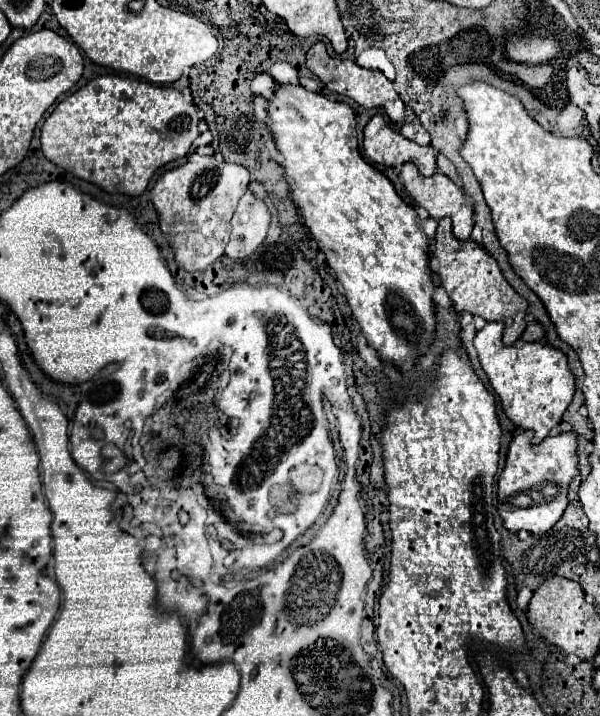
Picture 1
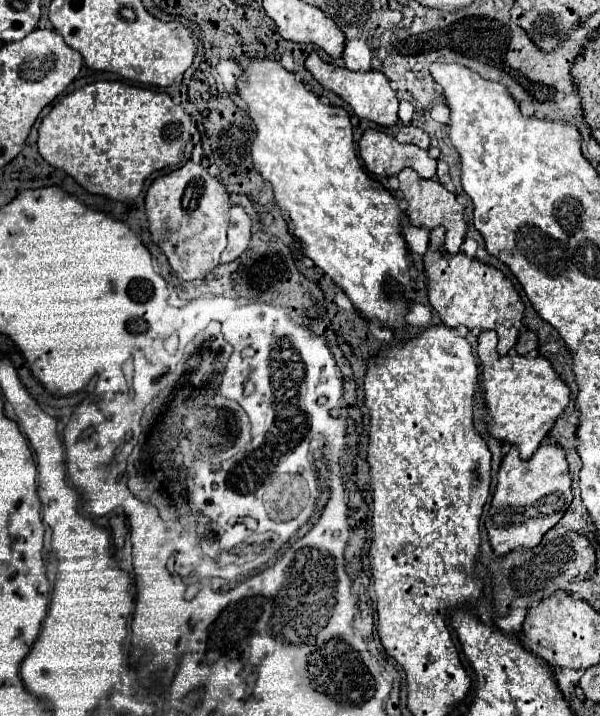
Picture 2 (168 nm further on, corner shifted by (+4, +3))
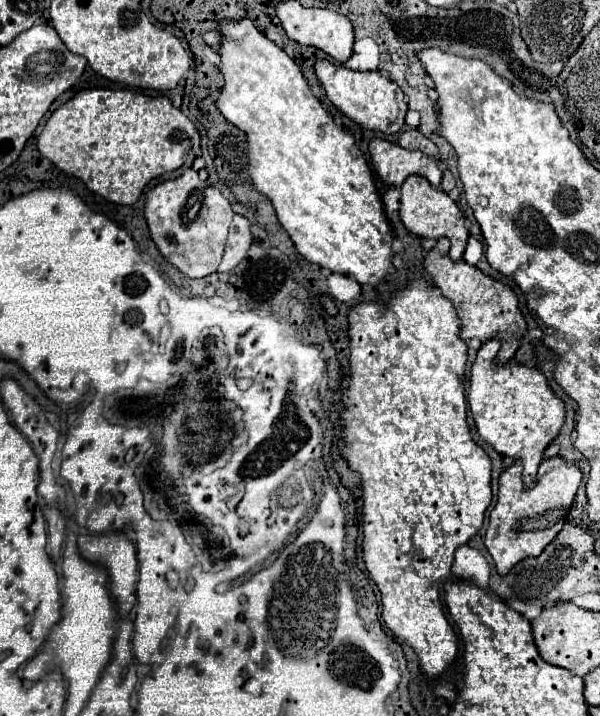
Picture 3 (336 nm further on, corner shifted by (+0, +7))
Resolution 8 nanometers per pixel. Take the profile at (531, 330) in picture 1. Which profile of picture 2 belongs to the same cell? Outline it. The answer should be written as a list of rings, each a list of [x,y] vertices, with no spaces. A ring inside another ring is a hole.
[[[524,330],[520,336],[518,336],[518,342],[516,342],[516,354],[530,354],[538,348],[538,336],[530,330]]]

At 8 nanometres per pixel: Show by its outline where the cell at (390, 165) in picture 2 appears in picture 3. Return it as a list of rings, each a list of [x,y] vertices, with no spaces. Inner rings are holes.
[[[374,138],[368,144],[372,166],[376,174],[386,182],[400,186],[408,176],[418,174],[424,176],[432,186],[438,186],[442,180],[442,172],[436,158],[420,154],[418,150],[400,148],[394,142],[384,138]]]

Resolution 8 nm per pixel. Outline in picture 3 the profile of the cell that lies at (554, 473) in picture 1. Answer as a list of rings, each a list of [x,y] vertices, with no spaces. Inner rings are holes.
[[[552,456],[540,462],[536,480],[526,486],[520,476],[520,462],[516,460],[500,476],[498,502],[490,512],[490,526],[484,544],[496,564],[498,574],[506,574],[516,562],[526,556],[538,556],[546,544],[562,530],[566,516],[574,504],[582,472],[572,462]]]

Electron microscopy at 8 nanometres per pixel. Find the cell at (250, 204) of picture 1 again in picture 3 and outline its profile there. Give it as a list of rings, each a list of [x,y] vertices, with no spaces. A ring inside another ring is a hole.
[[[236,214],[232,224],[230,224],[230,234],[228,234],[228,246],[224,250],[222,262],[218,266],[218,272],[228,272],[232,270],[236,264],[240,264],[240,260],[246,256],[250,244],[252,244],[252,232],[250,232],[250,220],[246,216]]]

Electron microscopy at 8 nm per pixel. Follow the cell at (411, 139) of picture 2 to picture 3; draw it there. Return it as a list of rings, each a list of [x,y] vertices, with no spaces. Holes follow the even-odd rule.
[[[410,128],[406,132],[402,132],[398,144],[402,148],[408,148],[408,150],[422,150],[424,154],[428,156],[438,156],[438,148],[432,140],[428,140],[418,128]]]

